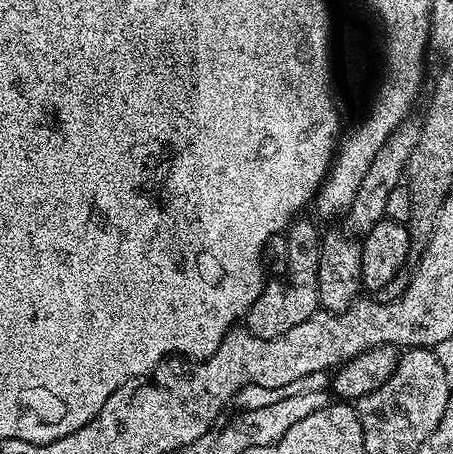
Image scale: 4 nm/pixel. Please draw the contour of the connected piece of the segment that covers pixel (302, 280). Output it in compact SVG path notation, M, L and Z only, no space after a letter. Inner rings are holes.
M298 218L291 223L285 233L286 239L286 269L279 280L267 279L262 292L252 302L245 314L244 324L256 338L271 340L280 338L292 330L292 326L300 326L310 315L319 311L318 303L318 249L320 247L320 232L314 229L310 220Z

